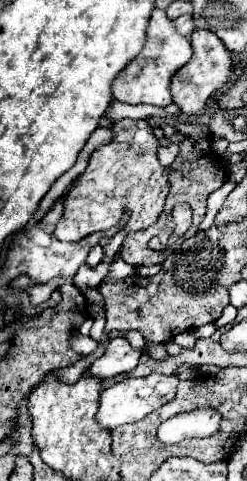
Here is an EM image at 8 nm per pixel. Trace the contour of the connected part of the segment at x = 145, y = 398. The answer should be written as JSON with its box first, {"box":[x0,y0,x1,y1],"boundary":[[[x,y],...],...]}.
{"box":[97,373,179,429],"boundary":[[[151,373],[147,377],[125,377],[123,381],[107,387],[101,391],[101,401],[99,401],[99,411],[97,411],[97,421],[99,425],[105,425],[105,429],[115,429],[125,423],[135,423],[159,409],[161,405],[169,403],[175,399],[175,391],[179,385],[177,375],[161,375],[161,373]]]}

